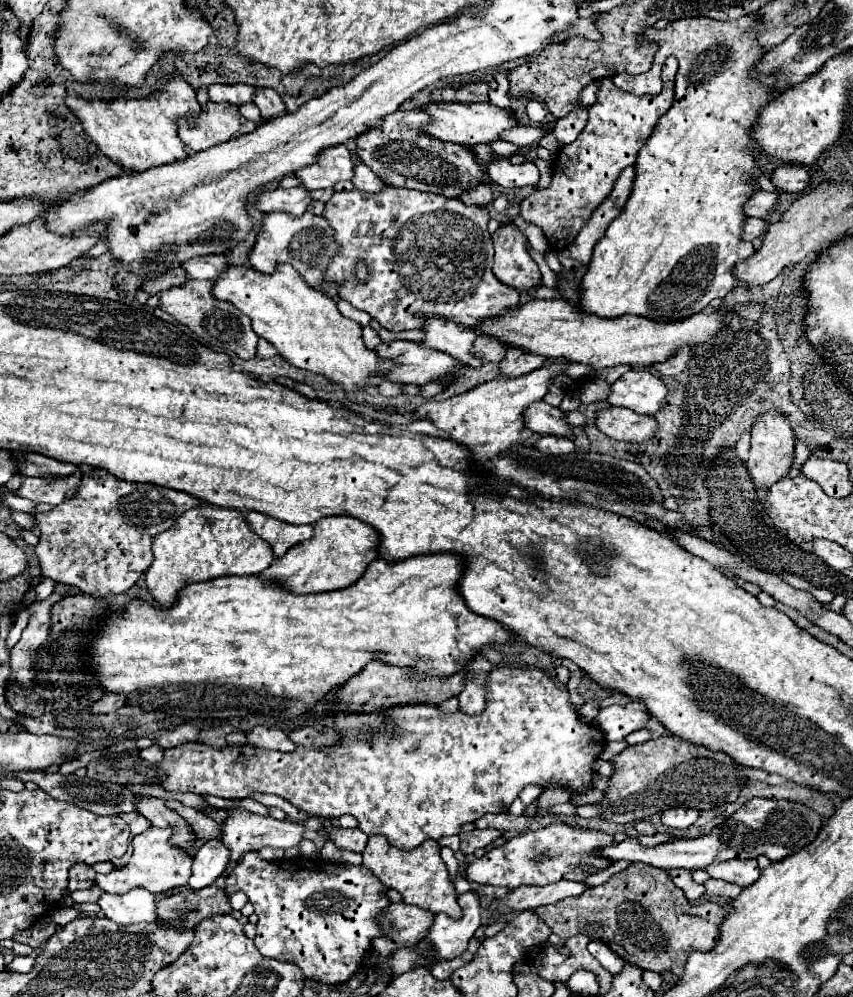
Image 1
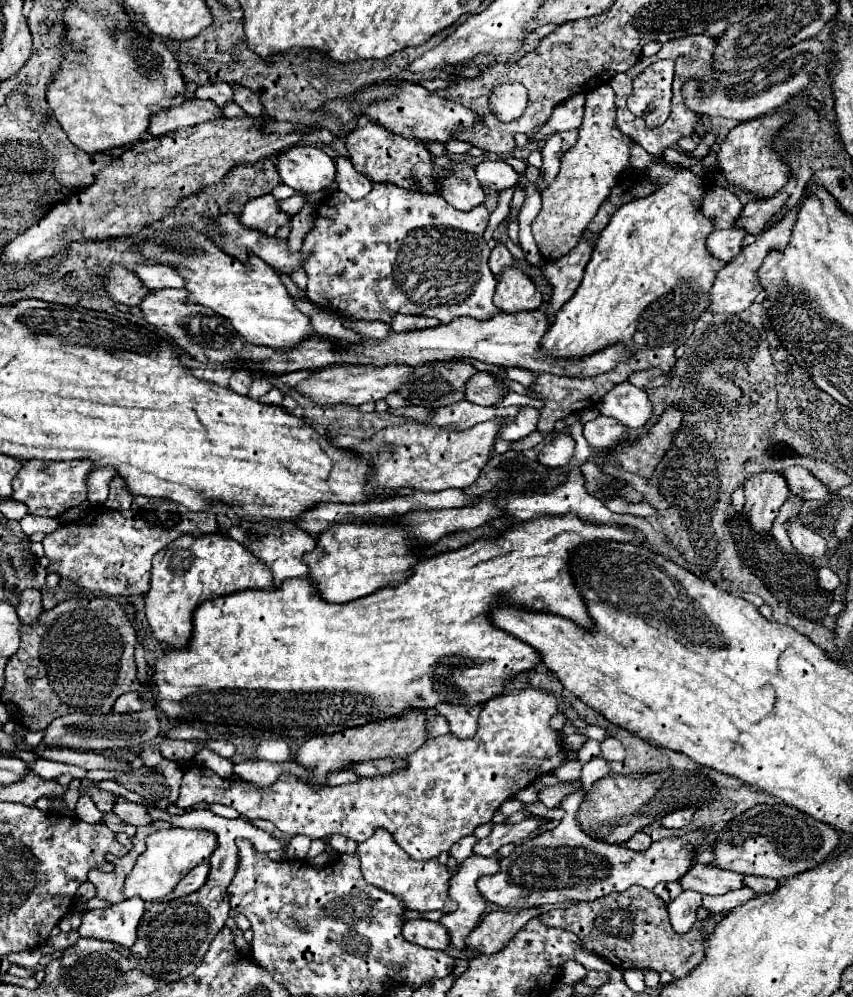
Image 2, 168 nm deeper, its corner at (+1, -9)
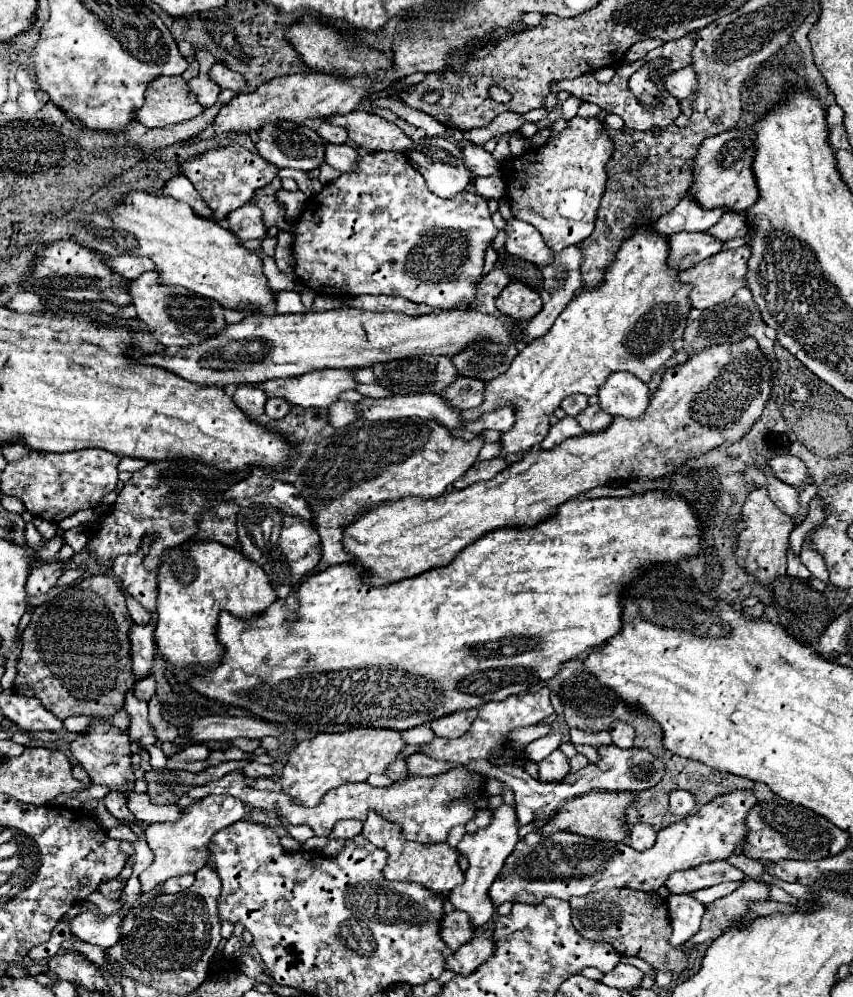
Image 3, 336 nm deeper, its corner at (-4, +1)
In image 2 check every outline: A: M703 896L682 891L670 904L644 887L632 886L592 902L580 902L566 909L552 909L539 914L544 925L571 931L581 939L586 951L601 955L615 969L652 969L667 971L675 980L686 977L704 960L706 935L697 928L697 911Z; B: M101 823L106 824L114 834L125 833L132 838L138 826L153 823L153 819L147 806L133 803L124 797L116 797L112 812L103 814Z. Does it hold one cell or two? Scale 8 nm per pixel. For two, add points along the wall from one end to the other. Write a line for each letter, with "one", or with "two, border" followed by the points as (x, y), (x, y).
A: two, border (667, 904), (669, 924), (675, 932), (683, 934), (695, 926)
B: two, border (112, 812), (122, 821), (132, 824), (136, 828)

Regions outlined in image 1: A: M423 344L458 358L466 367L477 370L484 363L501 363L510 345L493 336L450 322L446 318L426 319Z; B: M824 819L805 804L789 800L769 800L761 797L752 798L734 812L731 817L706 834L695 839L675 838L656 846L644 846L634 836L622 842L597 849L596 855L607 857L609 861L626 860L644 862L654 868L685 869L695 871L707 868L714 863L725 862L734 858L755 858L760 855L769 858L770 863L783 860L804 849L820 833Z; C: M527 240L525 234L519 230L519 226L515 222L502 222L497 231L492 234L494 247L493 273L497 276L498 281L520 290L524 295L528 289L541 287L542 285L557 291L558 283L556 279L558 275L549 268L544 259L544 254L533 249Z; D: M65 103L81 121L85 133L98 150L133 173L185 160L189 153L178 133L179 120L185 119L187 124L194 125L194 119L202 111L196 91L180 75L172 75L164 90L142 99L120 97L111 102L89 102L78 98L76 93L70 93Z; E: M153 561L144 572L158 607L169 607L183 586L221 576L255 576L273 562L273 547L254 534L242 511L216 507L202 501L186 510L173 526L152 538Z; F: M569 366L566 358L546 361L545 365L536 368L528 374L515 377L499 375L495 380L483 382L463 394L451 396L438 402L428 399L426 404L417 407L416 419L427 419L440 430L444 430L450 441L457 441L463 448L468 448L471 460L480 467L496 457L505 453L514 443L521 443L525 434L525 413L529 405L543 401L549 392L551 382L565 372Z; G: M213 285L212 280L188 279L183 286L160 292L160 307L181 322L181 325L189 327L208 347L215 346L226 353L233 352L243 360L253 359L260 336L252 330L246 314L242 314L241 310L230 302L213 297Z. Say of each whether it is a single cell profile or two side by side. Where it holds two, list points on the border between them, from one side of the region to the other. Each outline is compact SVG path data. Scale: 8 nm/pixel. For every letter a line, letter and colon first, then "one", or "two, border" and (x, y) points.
A: two, border (478, 332), (472, 342), (471, 349), (483, 363)
B: one
C: two, border (528, 244), (526, 249), (539, 269), (542, 284)
D: one
E: one
F: one
G: one

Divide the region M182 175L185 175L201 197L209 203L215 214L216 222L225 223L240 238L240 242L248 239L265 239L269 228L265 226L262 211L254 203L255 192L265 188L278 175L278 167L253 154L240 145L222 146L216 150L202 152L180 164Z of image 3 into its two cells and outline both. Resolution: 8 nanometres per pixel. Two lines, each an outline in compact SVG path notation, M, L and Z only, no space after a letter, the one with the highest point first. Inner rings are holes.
M223 145L216 150L202 152L183 161L180 167L182 175L193 183L201 197L209 203L218 223L225 223L229 213L252 200L257 190L265 188L278 175L278 167L240 145Z
M253 199L229 213L225 226L231 229L237 238L240 238L240 242L246 242L248 239L263 240L268 236L269 231L262 218L262 211Z

